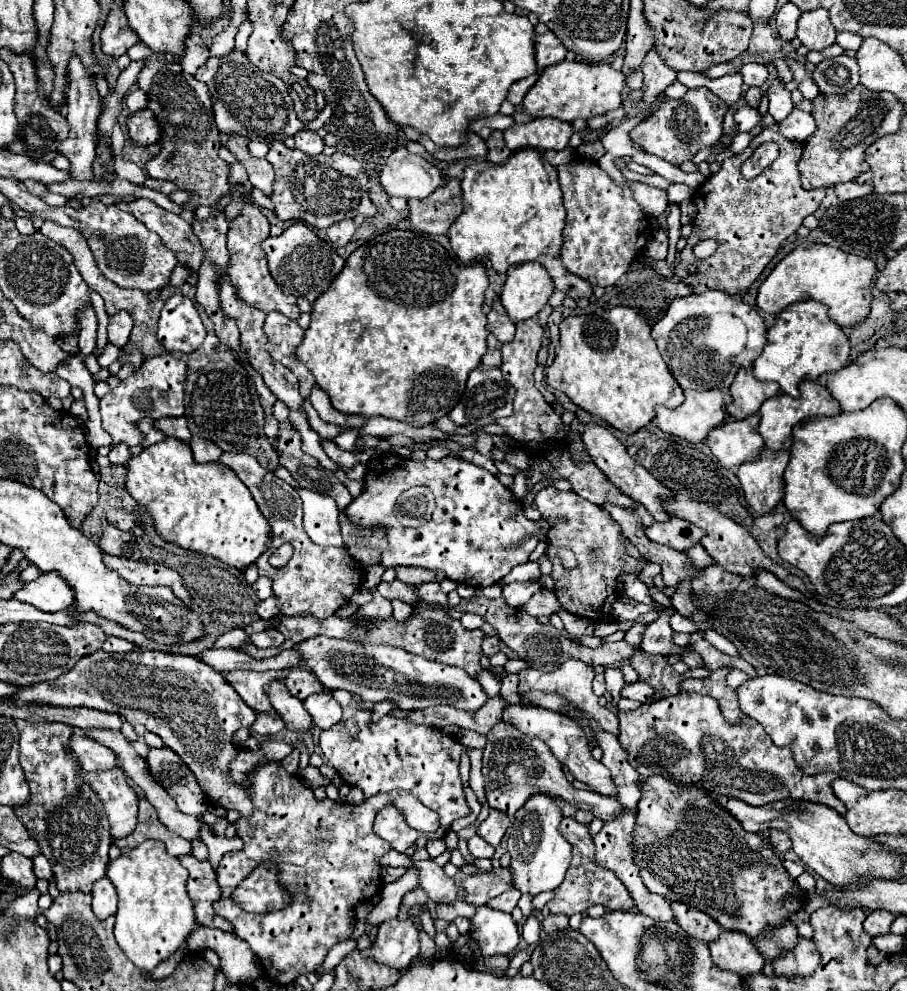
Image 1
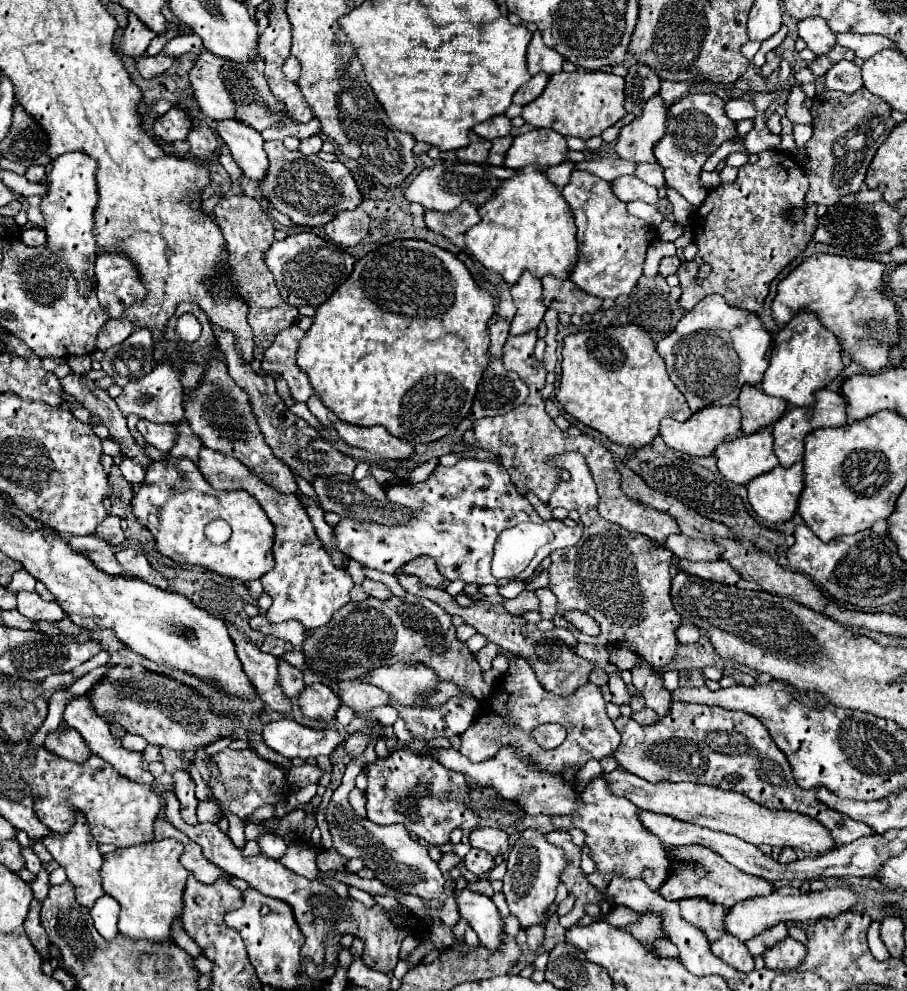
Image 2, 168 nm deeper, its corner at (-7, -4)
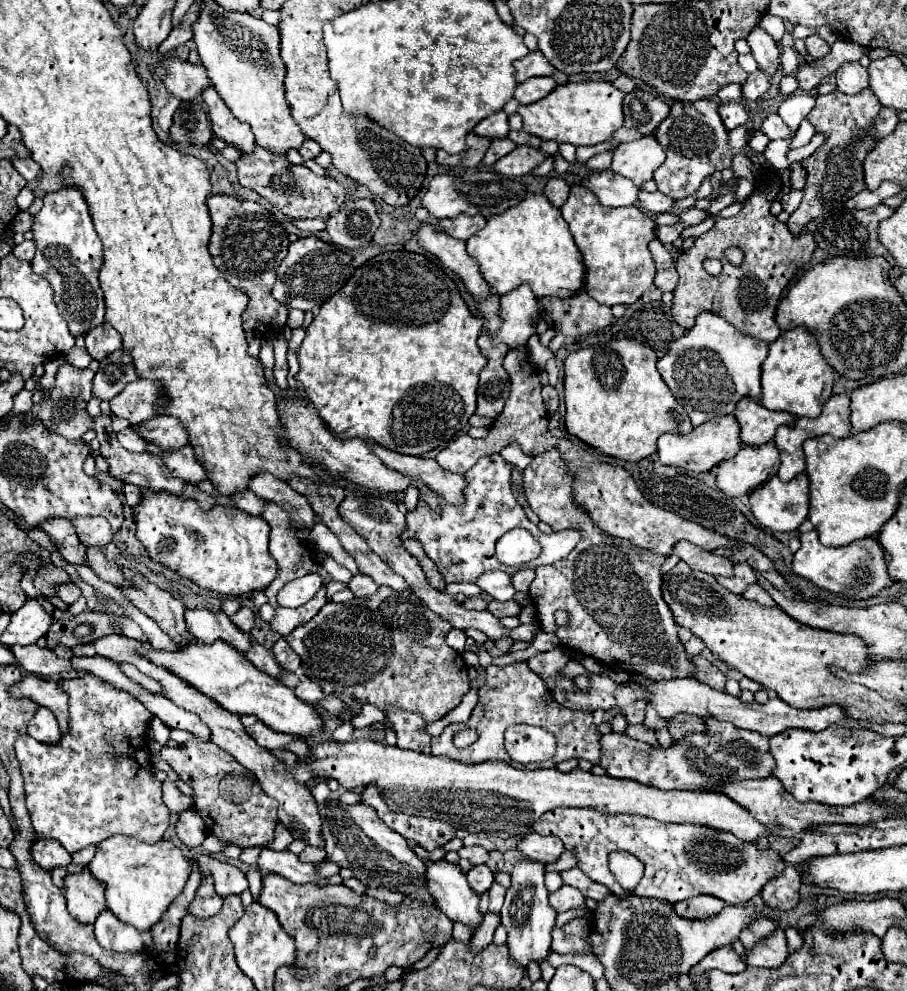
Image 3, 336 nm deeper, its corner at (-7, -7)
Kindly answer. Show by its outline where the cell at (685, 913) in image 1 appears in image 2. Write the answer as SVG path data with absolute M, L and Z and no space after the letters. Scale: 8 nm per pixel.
M684 898L680 900L680 916L688 920L692 926L700 928L710 942L720 938L724 934L722 922L724 922L724 910L720 904L704 900L704 898Z

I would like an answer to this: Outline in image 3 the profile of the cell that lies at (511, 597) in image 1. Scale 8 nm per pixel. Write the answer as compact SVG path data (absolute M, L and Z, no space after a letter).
M490 571L490 573L484 573L478 581L476 581L476 585L482 589L482 591L486 591L492 599L496 599L496 601L508 601L508 599L512 599L514 597L514 587L512 587L512 583L510 583L510 577L504 573L504 571Z

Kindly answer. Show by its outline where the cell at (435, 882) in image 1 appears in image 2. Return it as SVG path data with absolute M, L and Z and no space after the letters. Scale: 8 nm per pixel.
M352 760L344 772L342 784L334 790L332 800L326 806L324 814L328 820L330 834L332 834L332 848L336 848L336 852L340 852L344 858L360 858L364 862L364 868L372 870L376 874L376 880L380 880L388 888L394 888L406 894L416 894L424 900L440 898L444 892L446 878L440 872L438 864L432 862L432 858L428 856L428 848L412 840L404 824L378 826L370 822L368 818L358 816L354 808L350 806L344 784L354 784L358 772L360 772L360 766Z

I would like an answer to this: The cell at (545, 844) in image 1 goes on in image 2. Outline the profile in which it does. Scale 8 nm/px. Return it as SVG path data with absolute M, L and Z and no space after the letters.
M528 828L520 834L514 848L508 854L508 870L504 876L504 896L510 908L510 914L520 920L520 928L528 930L530 926L542 926L548 920L548 906L556 898L556 886L560 884L560 872L566 866L564 852L558 846L546 842L544 834Z

